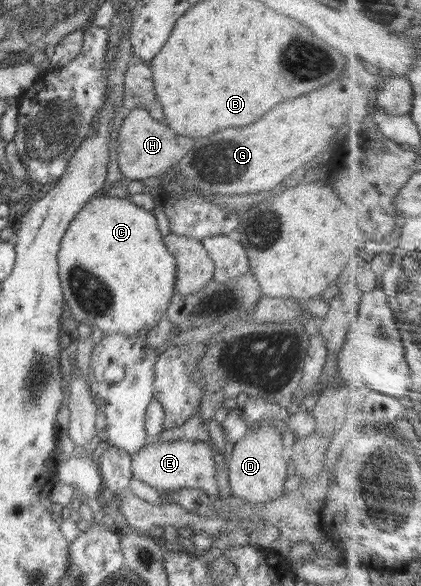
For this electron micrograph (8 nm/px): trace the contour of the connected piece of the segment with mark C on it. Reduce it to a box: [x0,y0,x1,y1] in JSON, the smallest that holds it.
[58,192,177,335]

